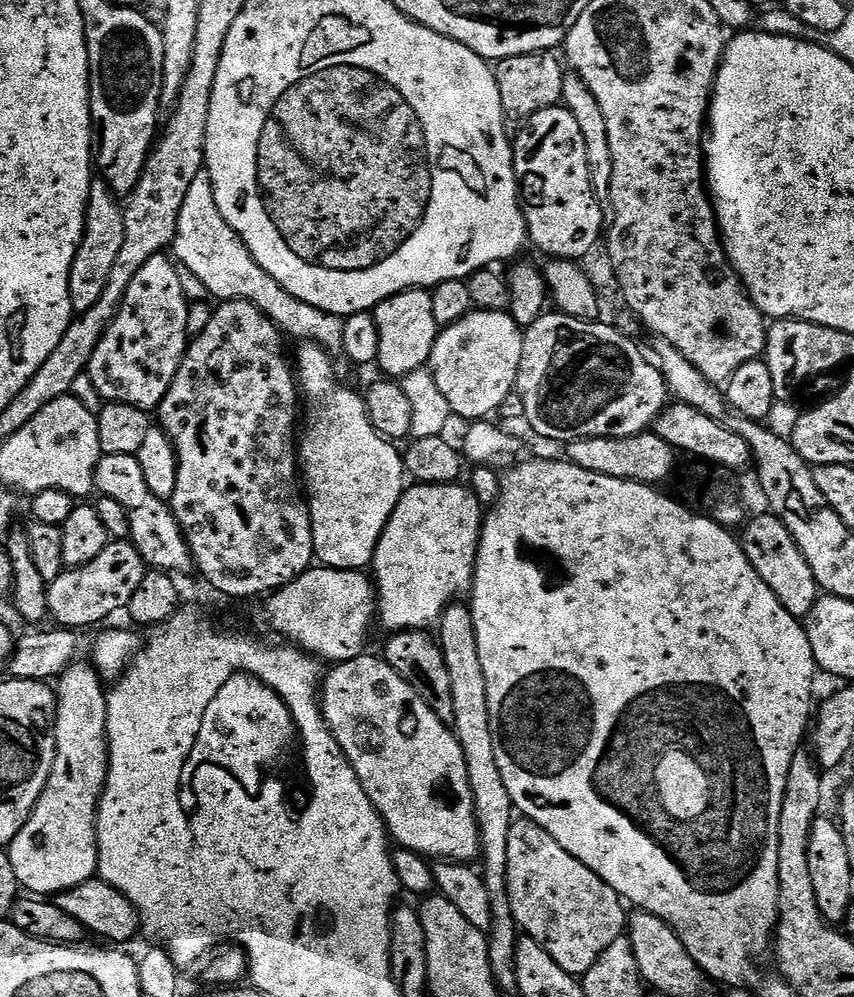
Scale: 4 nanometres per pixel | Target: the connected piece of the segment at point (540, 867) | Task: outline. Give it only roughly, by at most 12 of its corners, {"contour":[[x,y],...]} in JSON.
{"contour":[[513,819],[512,917],[583,977],[625,935],[622,898]]}

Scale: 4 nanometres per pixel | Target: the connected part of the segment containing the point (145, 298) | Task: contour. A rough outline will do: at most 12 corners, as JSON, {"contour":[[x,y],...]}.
{"contour":[[181,269],[134,274],[88,363],[101,401],[159,409],[190,343]]}

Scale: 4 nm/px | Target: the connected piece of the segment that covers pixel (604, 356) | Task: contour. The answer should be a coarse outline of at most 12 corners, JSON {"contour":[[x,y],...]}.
{"contour":[[559,310],[524,332],[544,438],[630,438],[670,404],[618,329]]}

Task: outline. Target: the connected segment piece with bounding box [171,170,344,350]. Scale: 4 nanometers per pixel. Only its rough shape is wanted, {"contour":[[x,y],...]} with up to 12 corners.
{"contour":[[202,170],[171,251],[217,301],[343,349],[344,320],[294,298],[222,218]]}

